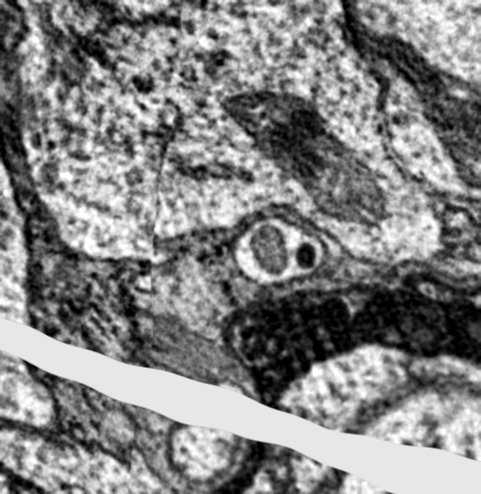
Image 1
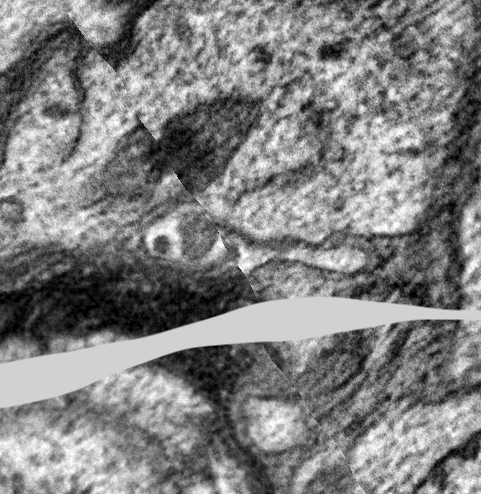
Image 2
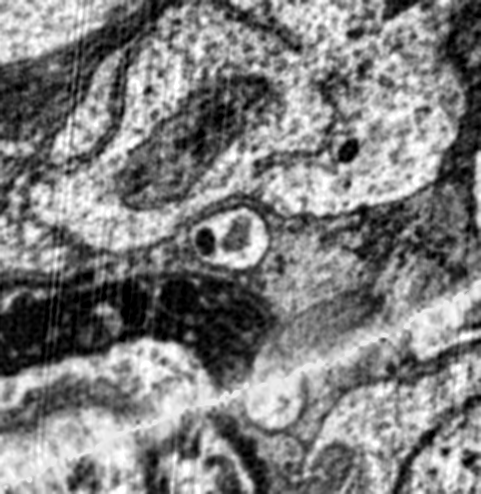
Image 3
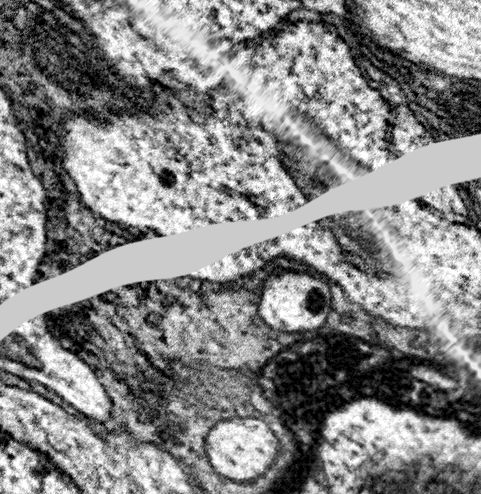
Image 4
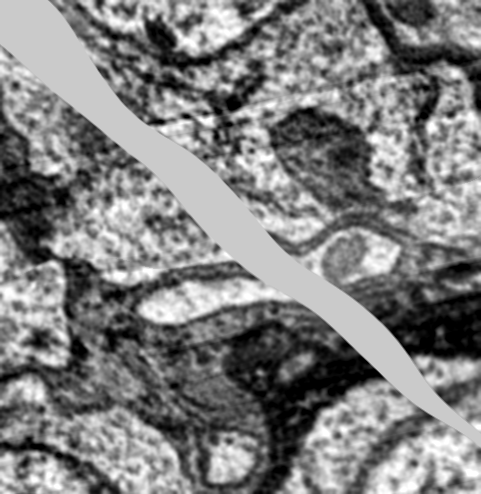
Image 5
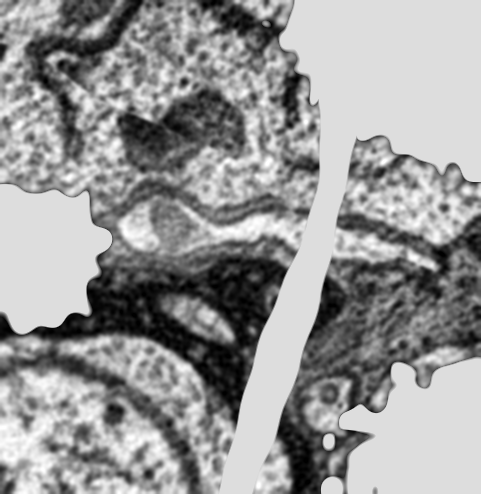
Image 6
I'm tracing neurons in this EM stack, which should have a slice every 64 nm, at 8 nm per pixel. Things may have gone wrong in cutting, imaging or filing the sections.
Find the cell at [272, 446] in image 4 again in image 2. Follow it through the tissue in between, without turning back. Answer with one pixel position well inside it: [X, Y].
[273, 425]

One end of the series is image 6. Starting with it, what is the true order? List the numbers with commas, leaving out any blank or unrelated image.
6, 5, 2, 1, 3, 4

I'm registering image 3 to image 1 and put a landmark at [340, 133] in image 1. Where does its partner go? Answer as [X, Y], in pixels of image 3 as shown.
[166, 113]

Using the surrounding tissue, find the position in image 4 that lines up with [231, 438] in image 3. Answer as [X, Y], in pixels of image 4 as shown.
[272, 485]

